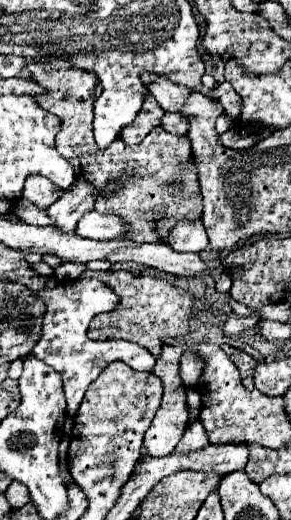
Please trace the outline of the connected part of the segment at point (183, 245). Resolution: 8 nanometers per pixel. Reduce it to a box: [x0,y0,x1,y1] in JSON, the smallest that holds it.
[170,221,208,251]

